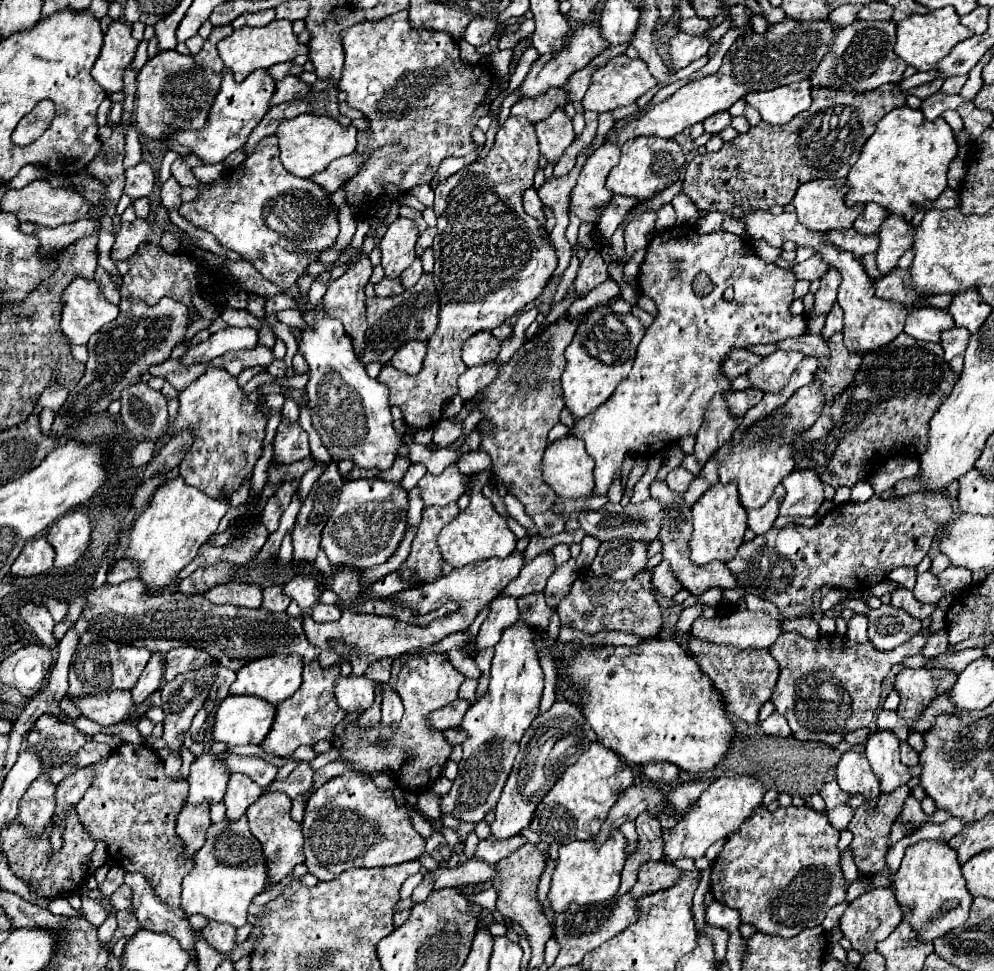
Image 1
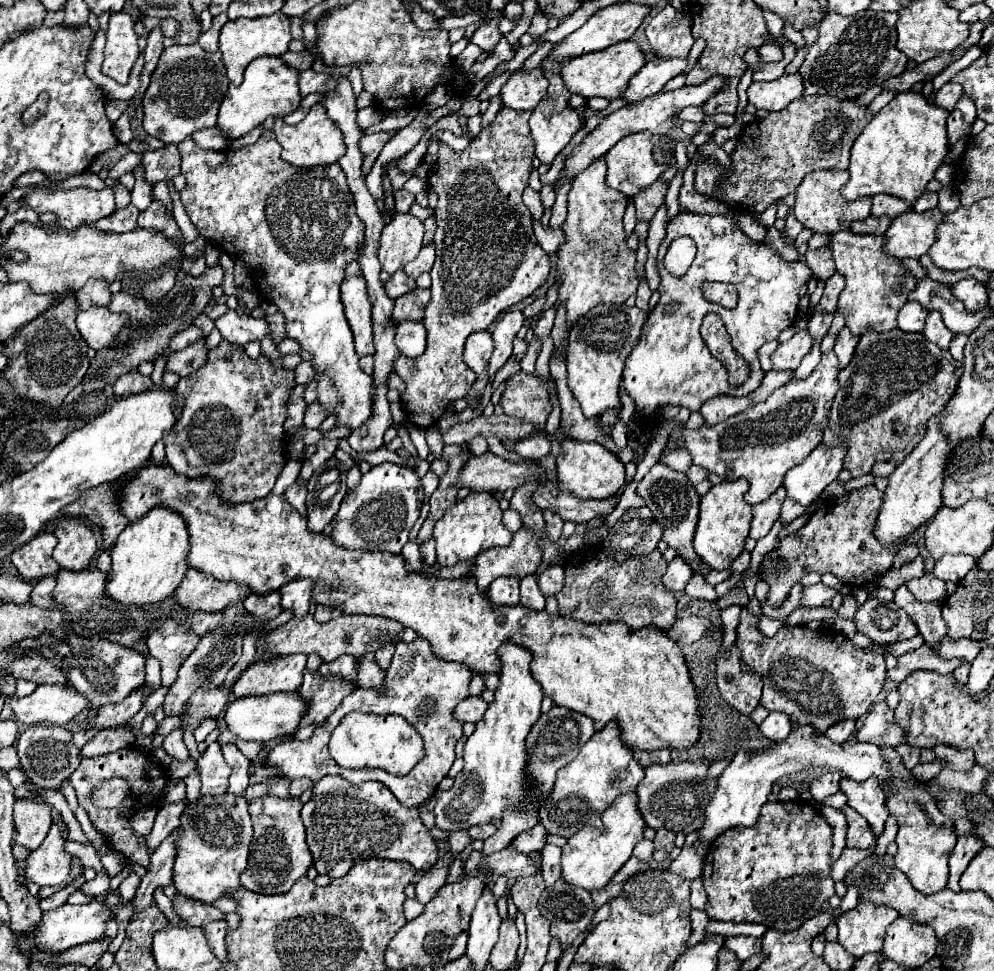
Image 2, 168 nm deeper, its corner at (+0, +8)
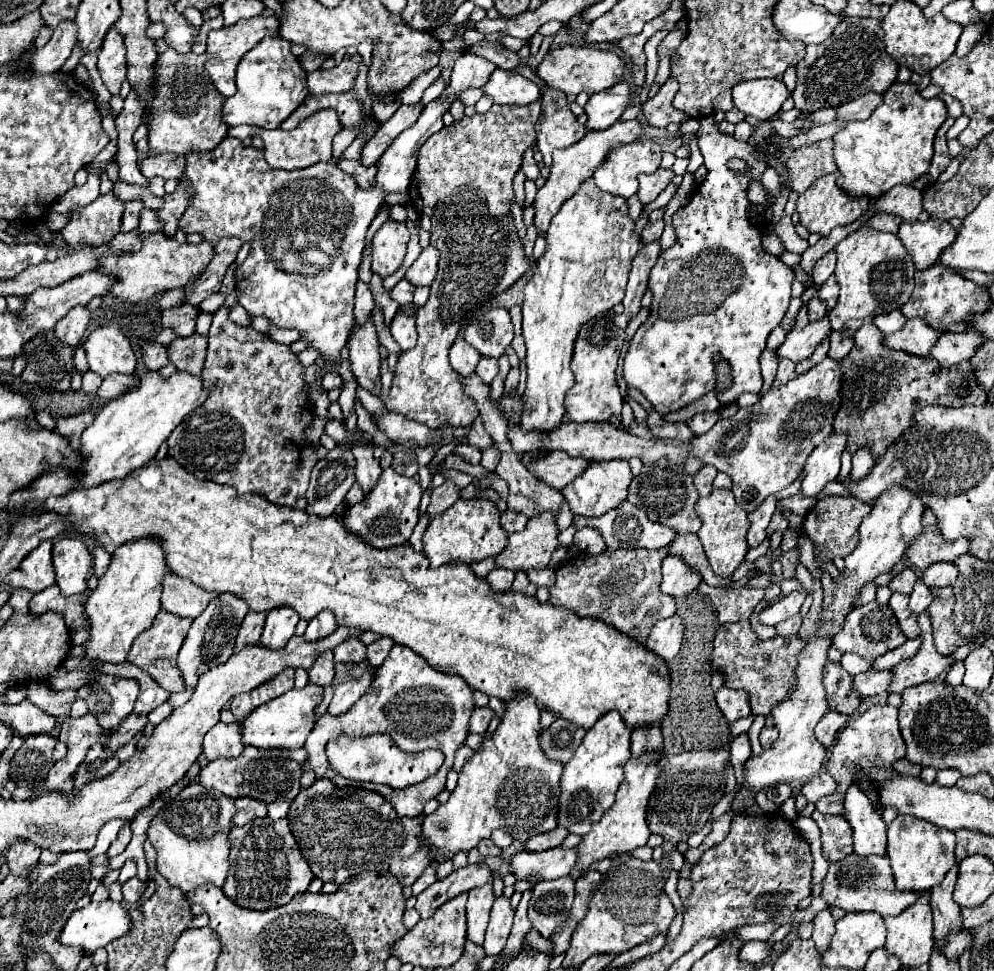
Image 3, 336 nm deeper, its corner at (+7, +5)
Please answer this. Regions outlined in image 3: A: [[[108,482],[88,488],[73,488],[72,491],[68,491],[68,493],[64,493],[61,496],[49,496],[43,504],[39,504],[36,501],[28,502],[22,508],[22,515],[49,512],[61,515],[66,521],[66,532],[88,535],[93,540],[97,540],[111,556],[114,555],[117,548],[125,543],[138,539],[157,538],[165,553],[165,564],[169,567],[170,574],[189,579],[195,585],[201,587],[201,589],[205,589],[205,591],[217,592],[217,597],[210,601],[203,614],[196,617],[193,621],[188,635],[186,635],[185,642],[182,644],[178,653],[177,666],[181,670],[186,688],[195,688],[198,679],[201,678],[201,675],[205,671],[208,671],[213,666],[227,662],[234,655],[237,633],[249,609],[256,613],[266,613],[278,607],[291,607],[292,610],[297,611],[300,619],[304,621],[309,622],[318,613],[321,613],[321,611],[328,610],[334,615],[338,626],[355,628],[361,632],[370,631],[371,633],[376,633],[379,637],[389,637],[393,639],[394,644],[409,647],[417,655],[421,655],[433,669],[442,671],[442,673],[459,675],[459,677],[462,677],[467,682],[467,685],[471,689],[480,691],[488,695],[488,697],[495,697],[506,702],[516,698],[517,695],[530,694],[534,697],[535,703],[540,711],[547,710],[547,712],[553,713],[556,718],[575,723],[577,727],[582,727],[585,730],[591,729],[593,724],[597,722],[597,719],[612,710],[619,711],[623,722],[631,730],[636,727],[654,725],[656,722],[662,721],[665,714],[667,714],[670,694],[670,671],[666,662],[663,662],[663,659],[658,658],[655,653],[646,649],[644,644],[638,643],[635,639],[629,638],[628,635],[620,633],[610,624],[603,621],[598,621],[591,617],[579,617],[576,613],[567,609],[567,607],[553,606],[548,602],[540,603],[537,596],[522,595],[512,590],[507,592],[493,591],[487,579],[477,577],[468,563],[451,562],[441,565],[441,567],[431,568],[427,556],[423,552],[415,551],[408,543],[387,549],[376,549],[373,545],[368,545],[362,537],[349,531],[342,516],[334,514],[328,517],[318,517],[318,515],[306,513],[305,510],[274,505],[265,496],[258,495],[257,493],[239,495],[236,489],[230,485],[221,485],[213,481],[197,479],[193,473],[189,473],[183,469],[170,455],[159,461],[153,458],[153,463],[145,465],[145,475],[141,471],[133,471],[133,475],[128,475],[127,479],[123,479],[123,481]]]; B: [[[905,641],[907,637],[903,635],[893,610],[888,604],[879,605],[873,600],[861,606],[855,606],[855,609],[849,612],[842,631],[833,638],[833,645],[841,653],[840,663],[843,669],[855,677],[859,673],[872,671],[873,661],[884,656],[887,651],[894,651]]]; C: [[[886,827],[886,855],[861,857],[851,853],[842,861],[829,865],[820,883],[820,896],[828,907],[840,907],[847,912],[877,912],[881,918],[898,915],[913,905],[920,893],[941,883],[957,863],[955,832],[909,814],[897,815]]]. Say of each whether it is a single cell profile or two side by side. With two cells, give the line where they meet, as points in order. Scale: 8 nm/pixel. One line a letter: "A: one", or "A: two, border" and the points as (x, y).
A: two, border (218, 594), (225, 591), (231, 592), (240, 597), (249, 608)
B: two, border (841, 655), (844, 652), (855, 652), (863, 658), (872, 661)
C: two, border (885, 855), (888, 857), (894, 884), (900, 889), (913, 890), (919, 893)

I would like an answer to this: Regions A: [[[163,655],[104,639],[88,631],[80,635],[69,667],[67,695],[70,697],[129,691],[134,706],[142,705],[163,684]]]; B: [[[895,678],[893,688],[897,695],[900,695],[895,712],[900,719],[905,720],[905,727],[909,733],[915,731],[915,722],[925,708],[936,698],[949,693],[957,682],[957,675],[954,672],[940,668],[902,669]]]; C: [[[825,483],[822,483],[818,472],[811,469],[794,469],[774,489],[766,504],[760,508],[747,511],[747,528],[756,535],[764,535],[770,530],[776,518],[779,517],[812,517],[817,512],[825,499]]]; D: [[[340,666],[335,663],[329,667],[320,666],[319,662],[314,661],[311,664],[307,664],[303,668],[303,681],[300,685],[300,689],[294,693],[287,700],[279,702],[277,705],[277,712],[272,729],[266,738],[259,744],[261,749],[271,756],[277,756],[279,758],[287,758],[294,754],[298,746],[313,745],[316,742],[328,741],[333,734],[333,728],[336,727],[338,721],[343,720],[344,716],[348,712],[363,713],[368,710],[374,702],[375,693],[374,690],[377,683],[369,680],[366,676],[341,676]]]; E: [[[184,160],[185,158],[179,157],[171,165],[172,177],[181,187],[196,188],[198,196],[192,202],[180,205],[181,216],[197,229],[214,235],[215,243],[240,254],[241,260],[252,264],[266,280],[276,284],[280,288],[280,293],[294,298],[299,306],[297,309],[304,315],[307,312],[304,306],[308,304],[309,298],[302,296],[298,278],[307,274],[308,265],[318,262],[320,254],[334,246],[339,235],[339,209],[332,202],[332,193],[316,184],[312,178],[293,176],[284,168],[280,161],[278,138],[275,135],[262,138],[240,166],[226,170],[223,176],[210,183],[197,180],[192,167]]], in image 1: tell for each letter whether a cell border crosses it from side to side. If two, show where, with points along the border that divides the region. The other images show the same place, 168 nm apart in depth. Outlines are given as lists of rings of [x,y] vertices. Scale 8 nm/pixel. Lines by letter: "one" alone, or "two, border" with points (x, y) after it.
A: two, border (153, 653), (141, 672), (129, 690)
B: one
C: two, border (781, 483), (784, 494), (778, 509), (779, 516)
D: two, border (338, 674), (333, 685), (333, 694), (335, 701), (347, 712)
E: one

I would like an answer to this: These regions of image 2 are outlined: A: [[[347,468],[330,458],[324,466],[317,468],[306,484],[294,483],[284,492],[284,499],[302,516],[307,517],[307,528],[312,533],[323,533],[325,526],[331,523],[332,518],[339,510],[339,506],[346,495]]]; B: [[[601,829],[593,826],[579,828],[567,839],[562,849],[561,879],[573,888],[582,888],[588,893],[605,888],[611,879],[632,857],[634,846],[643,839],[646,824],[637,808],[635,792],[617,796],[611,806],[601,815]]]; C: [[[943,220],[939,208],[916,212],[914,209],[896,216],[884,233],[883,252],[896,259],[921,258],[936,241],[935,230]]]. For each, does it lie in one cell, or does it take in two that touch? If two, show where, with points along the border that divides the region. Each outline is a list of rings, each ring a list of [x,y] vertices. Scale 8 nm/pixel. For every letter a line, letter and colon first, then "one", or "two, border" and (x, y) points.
A: two, border (306, 484), (305, 506), (307, 516)
B: one
C: one

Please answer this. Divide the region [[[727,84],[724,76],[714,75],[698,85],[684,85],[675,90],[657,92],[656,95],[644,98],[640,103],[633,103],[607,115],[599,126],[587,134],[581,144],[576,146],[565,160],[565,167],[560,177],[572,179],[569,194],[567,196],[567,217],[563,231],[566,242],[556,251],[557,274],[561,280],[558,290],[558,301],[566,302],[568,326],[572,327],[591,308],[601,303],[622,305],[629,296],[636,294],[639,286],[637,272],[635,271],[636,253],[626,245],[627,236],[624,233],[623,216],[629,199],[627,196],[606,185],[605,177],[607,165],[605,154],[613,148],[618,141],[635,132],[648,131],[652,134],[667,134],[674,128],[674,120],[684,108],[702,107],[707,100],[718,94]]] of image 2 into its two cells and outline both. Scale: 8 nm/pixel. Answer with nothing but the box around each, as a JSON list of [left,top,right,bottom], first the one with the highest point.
[[560,75,727,179],[556,157,639,327]]

